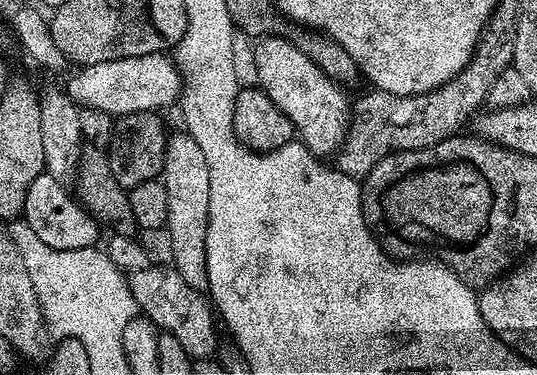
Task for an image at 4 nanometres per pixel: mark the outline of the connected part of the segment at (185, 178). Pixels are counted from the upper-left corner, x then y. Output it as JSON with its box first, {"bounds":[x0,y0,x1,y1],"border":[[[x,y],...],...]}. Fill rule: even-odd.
{"bounds":[161,132,209,291],"border":[[[186,132],[172,133],[167,139],[161,181],[169,196],[169,216],[165,235],[171,241],[170,265],[189,284],[206,291],[209,286],[209,255],[205,236],[209,228],[209,167],[197,140]]]}

